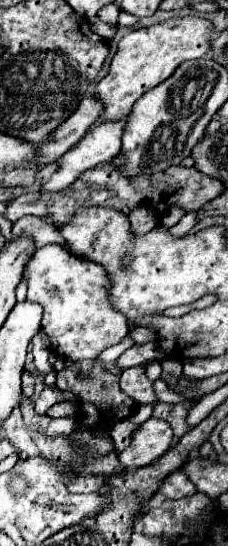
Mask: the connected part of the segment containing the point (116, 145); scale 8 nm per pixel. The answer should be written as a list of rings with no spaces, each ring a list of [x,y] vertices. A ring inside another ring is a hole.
[[[122,123],[92,127],[76,147],[60,157],[60,169],[42,187],[42,191],[64,191],[76,179],[76,171],[82,173],[116,157],[120,153],[120,133]]]

